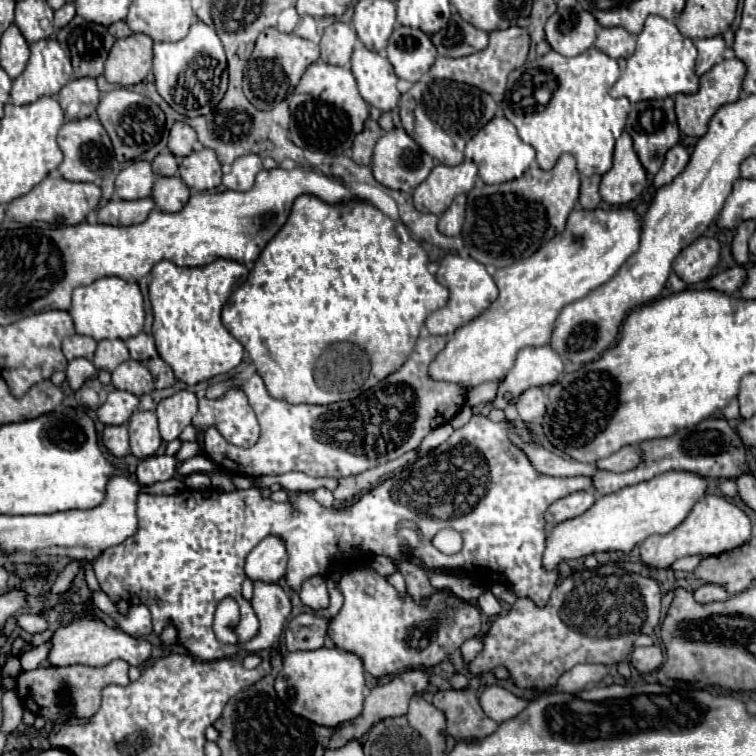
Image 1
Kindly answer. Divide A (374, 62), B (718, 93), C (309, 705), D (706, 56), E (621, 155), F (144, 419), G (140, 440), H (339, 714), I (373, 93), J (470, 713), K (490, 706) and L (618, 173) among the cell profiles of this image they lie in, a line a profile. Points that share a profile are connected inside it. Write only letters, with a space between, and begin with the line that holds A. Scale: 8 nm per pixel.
A I
B
C H
D
E L
F G
J
K

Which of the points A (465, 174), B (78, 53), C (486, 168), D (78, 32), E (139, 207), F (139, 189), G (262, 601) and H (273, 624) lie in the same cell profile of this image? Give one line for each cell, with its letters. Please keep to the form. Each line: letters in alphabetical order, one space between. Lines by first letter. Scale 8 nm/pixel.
A
B D
C
E
F
G H

